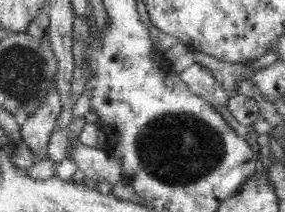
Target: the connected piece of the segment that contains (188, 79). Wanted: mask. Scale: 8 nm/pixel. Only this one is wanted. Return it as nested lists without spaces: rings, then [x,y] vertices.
[[[199,62],[190,65],[180,74],[182,82],[186,84],[186,88],[192,94],[212,105],[212,107],[225,107],[226,103],[228,103],[228,95],[225,93],[222,83]]]

